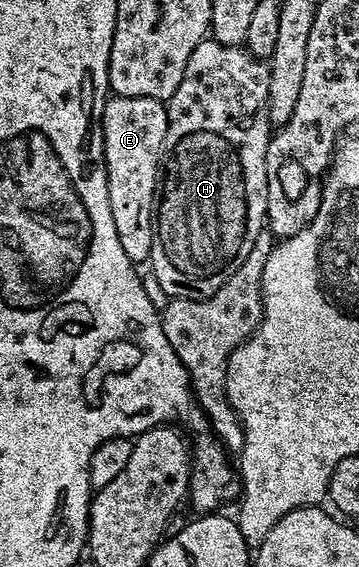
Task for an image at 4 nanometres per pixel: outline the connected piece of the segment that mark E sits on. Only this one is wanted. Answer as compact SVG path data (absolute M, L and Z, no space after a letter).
M111 95L102 111L102 156L106 160L112 222L116 222L116 234L120 234L120 246L124 246L124 254L128 254L128 258L135 262L149 261L152 250L156 223L156 189L160 184L160 161L167 130L166 104L160 100Z

